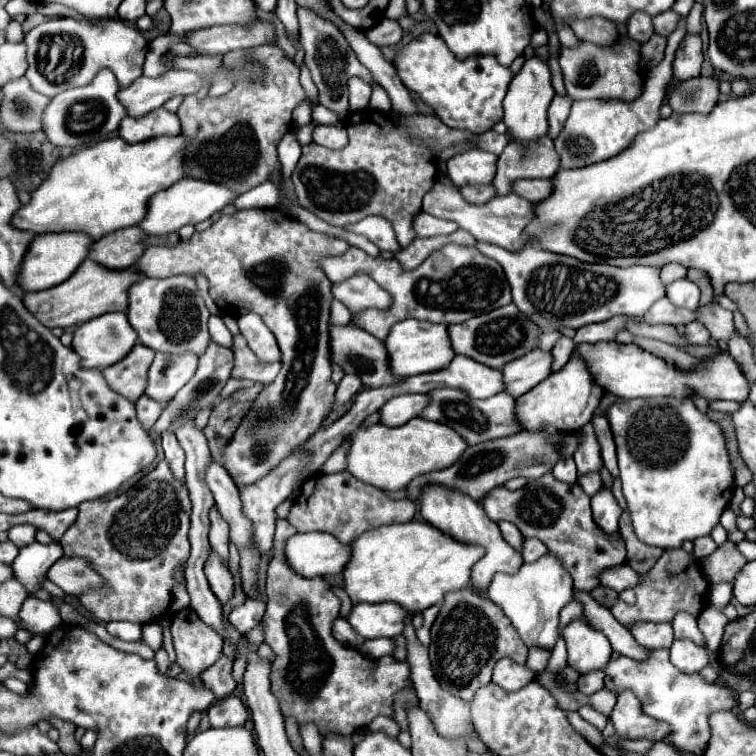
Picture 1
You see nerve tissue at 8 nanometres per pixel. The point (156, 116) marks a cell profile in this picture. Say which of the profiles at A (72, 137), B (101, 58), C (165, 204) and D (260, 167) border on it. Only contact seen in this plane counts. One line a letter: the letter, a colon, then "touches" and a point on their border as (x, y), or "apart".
A: touches (120, 123)
B: apart
C: apart
D: touches (179, 122)

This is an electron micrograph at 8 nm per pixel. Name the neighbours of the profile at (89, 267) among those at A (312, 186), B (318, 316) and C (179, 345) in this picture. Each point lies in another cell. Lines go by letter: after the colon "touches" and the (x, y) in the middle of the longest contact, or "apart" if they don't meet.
A: apart
B: touches (136, 271)
C: touches (127, 294)

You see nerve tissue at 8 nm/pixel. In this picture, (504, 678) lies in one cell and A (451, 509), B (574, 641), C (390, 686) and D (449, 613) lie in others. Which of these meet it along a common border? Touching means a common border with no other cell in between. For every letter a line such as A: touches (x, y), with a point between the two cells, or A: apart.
A: apart
B: apart
C: apart
D: touches (503, 658)

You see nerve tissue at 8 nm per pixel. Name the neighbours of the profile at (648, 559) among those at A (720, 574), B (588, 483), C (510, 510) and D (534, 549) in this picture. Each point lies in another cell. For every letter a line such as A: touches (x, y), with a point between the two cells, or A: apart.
A: apart
B: apart
C: touches (624, 544)
D: apart

